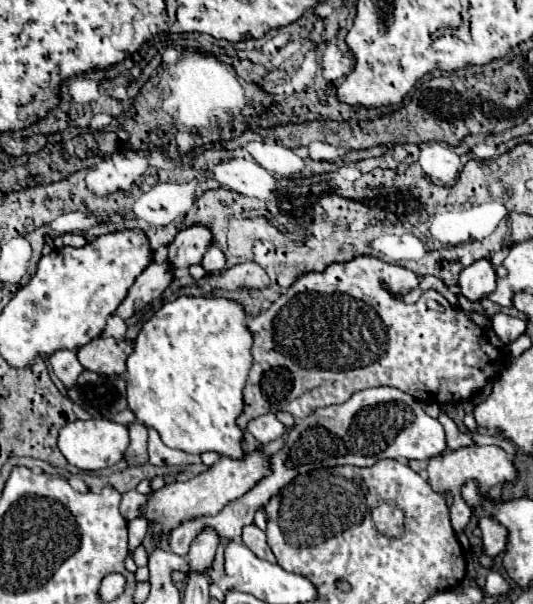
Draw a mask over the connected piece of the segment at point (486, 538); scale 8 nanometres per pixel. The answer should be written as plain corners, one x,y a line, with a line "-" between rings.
479,518
479,530
483,540
483,552
491,558
501,554
505,550
507,532
501,524
497,524
493,518

